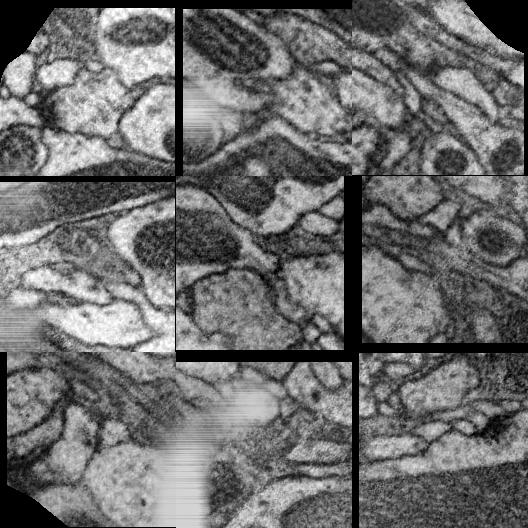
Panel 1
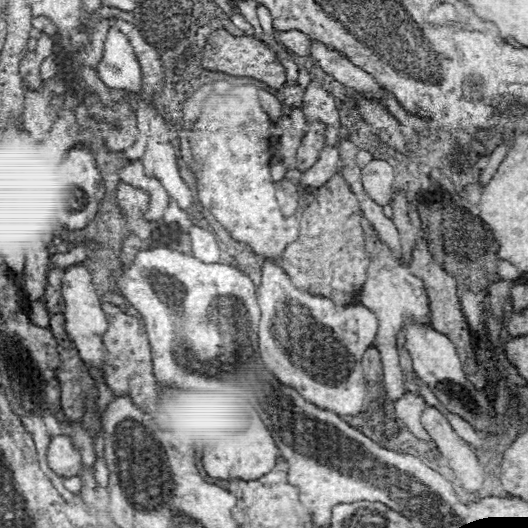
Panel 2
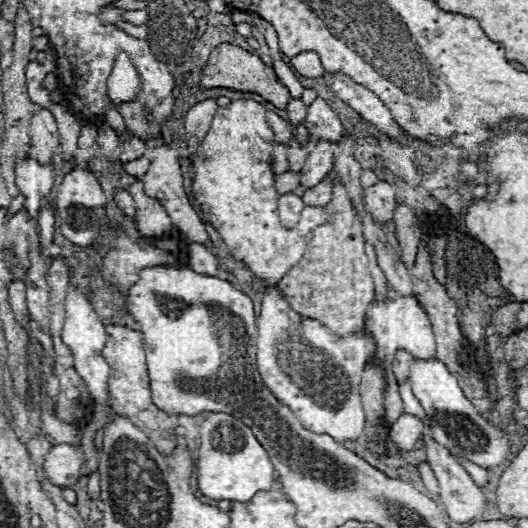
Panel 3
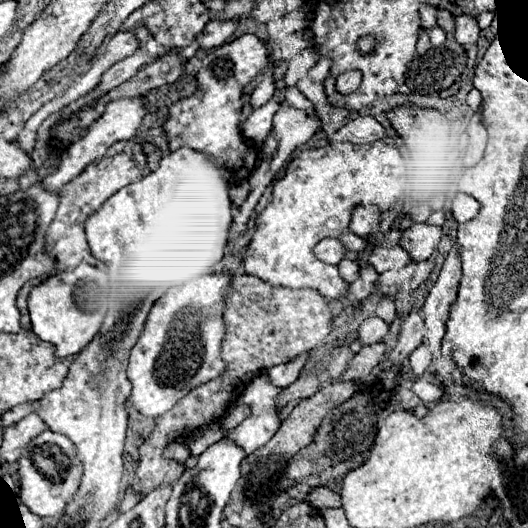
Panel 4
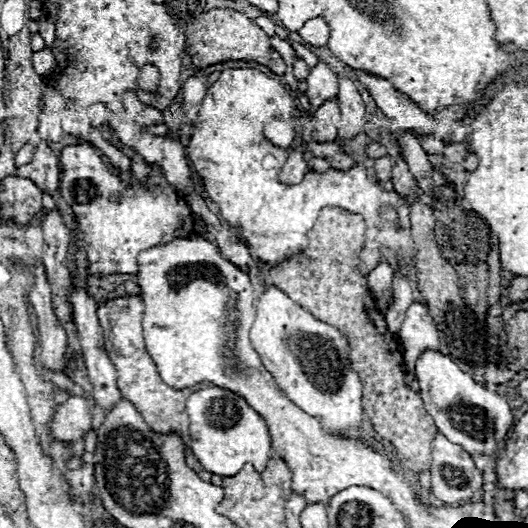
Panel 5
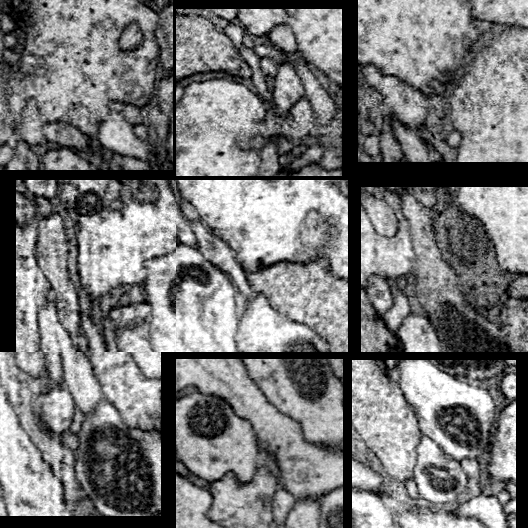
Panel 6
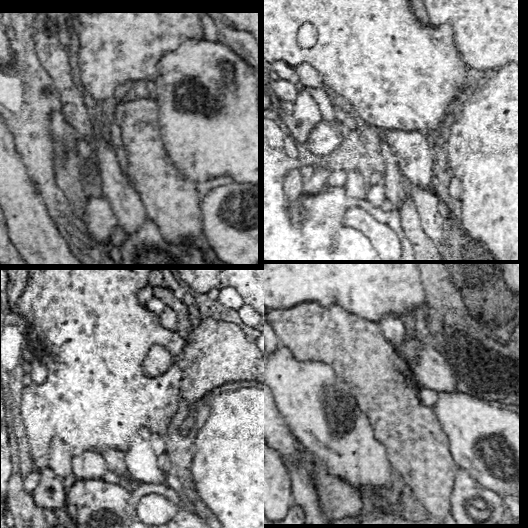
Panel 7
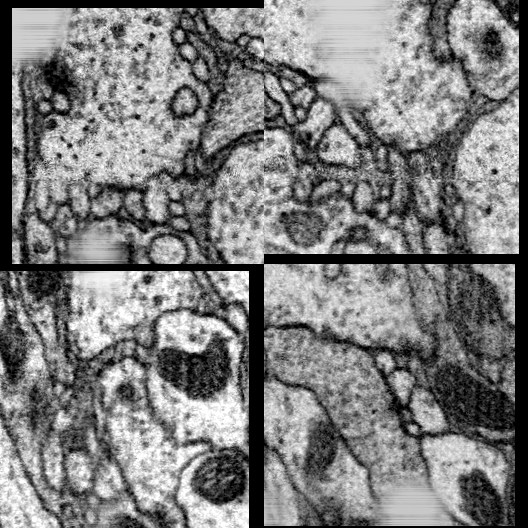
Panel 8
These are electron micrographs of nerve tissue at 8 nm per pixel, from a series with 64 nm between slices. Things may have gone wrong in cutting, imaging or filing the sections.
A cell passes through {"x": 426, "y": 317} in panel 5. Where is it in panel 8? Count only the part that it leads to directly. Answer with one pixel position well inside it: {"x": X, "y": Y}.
{"x": 433, "y": 419}

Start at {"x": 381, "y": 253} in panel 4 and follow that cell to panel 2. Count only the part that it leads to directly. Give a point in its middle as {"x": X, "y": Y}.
{"x": 313, "y": 143}

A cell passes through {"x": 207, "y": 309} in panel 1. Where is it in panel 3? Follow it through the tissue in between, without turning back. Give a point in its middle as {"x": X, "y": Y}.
{"x": 333, "y": 285}

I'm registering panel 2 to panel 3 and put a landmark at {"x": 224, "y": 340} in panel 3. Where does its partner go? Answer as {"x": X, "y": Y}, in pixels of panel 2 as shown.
{"x": 227, "y": 322}

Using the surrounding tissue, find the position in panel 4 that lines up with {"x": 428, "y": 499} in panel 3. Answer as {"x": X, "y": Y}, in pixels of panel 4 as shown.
{"x": 118, "y": 500}

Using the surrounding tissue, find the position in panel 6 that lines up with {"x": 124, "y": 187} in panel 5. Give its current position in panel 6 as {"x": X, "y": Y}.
{"x": 123, "y": 196}

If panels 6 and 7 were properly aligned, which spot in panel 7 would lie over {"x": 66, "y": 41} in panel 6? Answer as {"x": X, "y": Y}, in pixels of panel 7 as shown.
{"x": 87, "y": 370}

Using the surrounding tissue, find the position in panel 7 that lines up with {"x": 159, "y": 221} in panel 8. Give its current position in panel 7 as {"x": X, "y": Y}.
{"x": 145, "y": 478}

